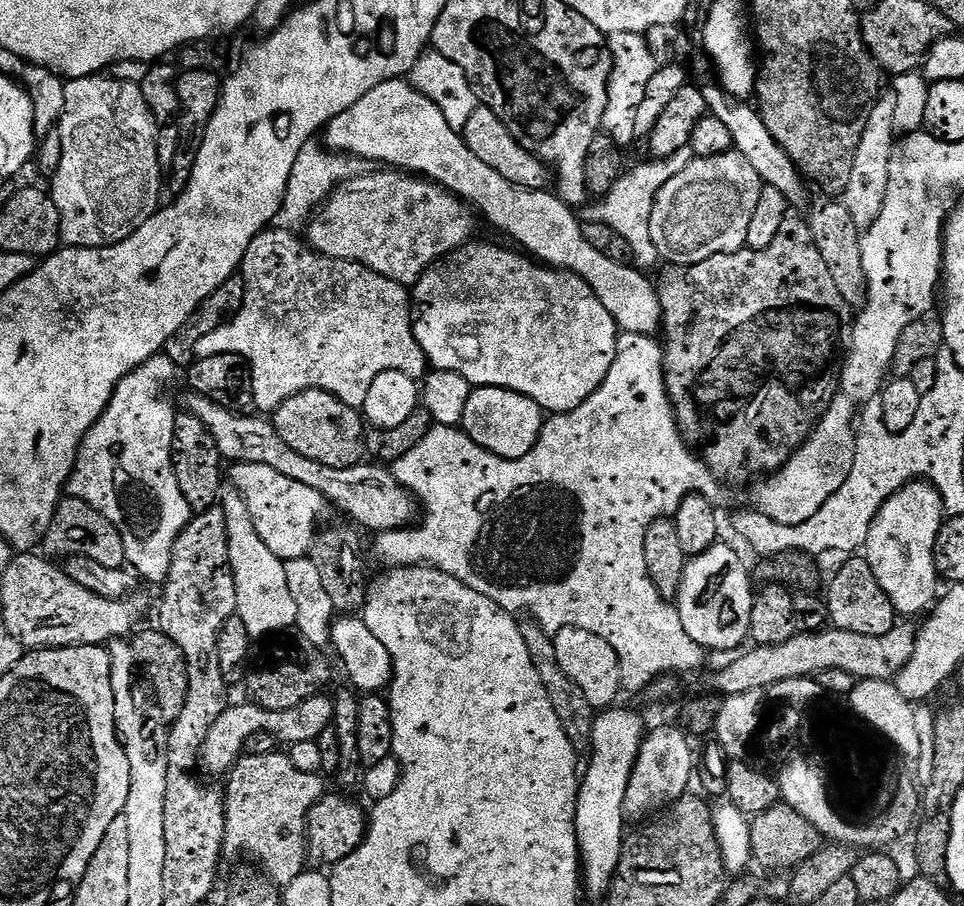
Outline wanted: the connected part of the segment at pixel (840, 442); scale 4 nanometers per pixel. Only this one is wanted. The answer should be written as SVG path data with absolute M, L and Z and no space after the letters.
M838 394L830 402L826 414L816 423L816 429L808 435L807 442L782 465L779 472L773 472L753 483L752 500L755 511L782 522L782 526L798 526L806 518L814 518L822 506L838 490L842 482L850 478L856 453L856 429L858 406L849 396Z

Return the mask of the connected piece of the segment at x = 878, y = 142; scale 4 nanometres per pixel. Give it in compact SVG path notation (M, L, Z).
M884 94L872 105L872 113L866 122L866 130L862 130L862 142L858 142L858 154L854 158L854 171L850 174L850 182L846 186L842 202L846 210L850 210L850 218L862 230L868 228L882 214L882 206L886 202L886 192L890 186L890 158L896 146L898 134L894 130L894 102L891 95Z

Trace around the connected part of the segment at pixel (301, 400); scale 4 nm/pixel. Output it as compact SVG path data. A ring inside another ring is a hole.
M311 388L286 398L286 402L276 408L271 421L286 446L298 450L305 458L322 462L322 466L349 468L365 459L366 421L363 415L326 390Z

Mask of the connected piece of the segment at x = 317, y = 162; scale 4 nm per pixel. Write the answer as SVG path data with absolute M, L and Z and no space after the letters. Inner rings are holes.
M316 142L306 145L298 154L298 162L294 162L294 170L290 170L290 182L282 206L276 215L275 227L289 230L303 229L316 215L320 205L340 185L356 180L359 176L367 176L373 168L374 164L371 160L361 160L358 156L349 156L342 152L329 150Z

